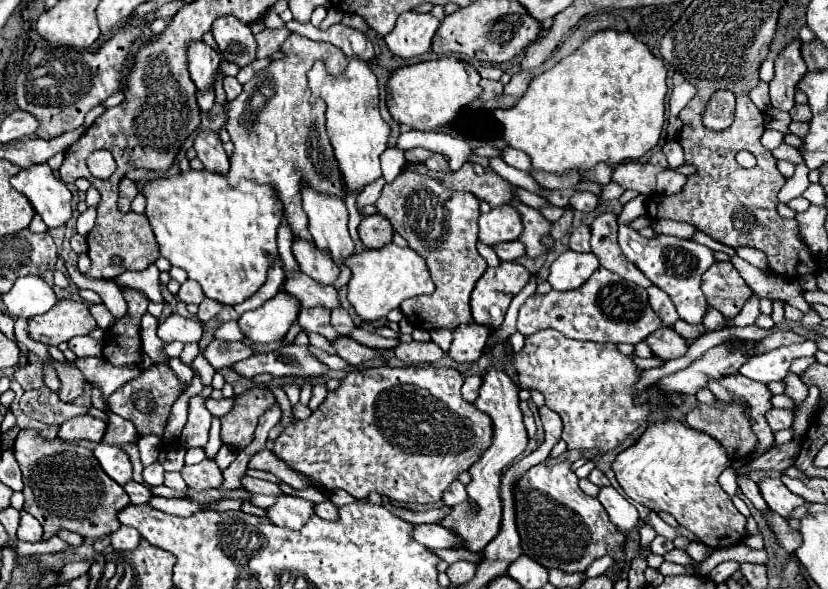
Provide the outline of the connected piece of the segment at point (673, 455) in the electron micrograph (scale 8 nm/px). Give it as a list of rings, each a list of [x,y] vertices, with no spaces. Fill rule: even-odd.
[[[666,420],[652,424],[634,446],[620,452],[612,470],[628,498],[654,512],[672,514],[704,546],[720,550],[736,546],[746,538],[746,516],[736,510],[730,496],[718,484],[720,472],[728,466],[730,458],[714,438],[678,420]],[[650,434],[666,436],[650,448]]]

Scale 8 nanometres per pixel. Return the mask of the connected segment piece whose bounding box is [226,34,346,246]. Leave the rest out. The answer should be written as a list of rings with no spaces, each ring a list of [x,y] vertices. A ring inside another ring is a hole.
[[[290,34],[280,50],[286,58],[274,60],[268,68],[258,72],[244,84],[242,94],[230,102],[228,134],[234,142],[234,154],[230,156],[230,172],[226,178],[230,186],[236,186],[240,180],[272,186],[284,204],[292,234],[314,246],[306,228],[304,210],[300,210],[302,188],[310,186],[322,194],[336,194],[338,198],[346,198],[346,192],[342,192],[342,176],[338,176],[338,162],[334,160],[326,132],[326,104],[321,99],[317,99],[317,104],[310,102],[312,92],[306,74],[316,60],[322,60],[328,72],[338,76],[346,68],[346,56],[328,42],[314,42],[300,34]]]

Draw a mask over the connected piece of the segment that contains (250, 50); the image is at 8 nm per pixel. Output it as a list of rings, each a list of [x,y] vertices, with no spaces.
[[[220,16],[212,24],[212,36],[224,60],[240,68],[256,60],[256,38],[252,30],[234,16]]]

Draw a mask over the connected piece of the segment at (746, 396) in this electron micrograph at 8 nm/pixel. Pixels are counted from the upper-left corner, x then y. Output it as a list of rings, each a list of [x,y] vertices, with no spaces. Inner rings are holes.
[[[730,374],[724,376],[722,380],[710,380],[708,388],[718,400],[724,400],[726,404],[732,402],[742,404],[746,418],[750,420],[752,432],[758,436],[758,452],[754,452],[754,456],[762,456],[764,452],[768,452],[770,444],[774,444],[774,434],[770,432],[764,418],[764,414],[772,408],[770,406],[772,394],[766,388],[766,384],[750,380],[742,374]]]

